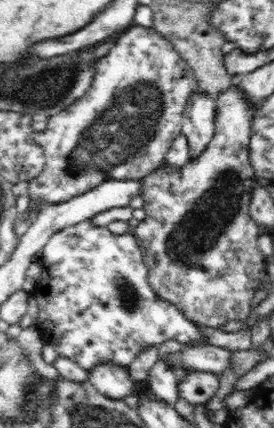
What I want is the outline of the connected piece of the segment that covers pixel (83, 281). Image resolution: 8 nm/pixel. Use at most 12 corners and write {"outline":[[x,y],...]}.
{"outline":[[53,234],[36,327],[88,373],[206,342],[153,292],[137,237]]}

